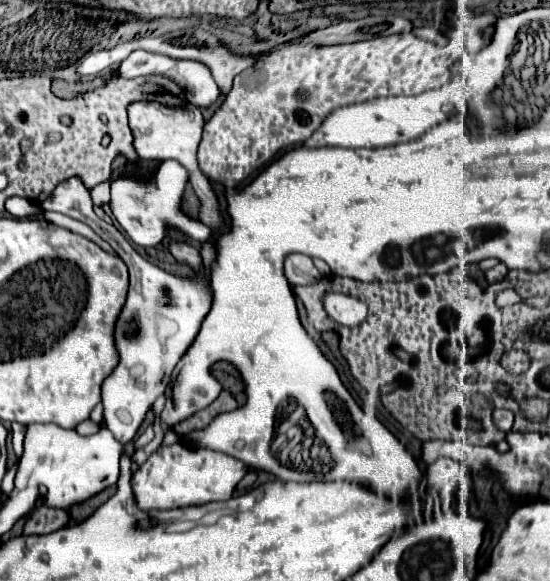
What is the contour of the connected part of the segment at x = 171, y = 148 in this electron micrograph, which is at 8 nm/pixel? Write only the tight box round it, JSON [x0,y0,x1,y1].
[127,100,221,228]

